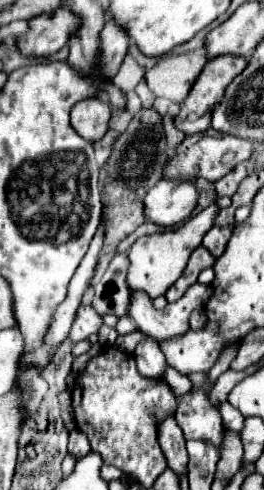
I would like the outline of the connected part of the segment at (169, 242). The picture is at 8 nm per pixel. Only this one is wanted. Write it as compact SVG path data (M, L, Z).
M211 204L175 230L167 230L167 232L161 232L161 234L151 234L151 236L139 238L129 250L129 268L127 268L129 288L131 290L143 290L151 298L163 296L169 290L169 286L181 276L191 252L201 246L203 236L213 228L217 212L219 212L217 204Z

